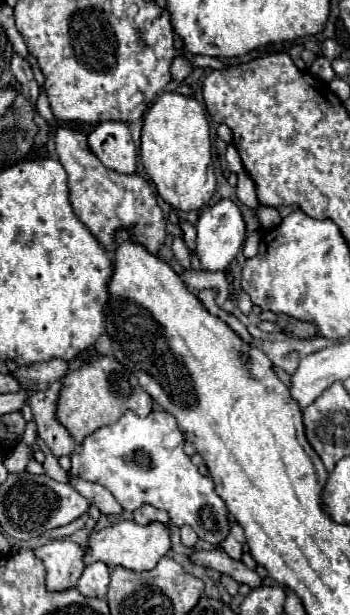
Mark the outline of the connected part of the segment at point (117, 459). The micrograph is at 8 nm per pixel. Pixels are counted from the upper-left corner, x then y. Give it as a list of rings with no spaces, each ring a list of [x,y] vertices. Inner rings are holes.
[[[125,412],[115,424],[103,426],[89,434],[81,444],[81,452],[71,456],[71,472],[83,480],[105,486],[123,510],[137,510],[143,504],[167,510],[171,524],[189,524],[201,540],[219,546],[229,536],[229,512],[217,496],[209,476],[201,476],[191,458],[183,452],[183,434],[169,412],[151,412],[141,418]],[[139,454],[145,462],[139,460]]]

